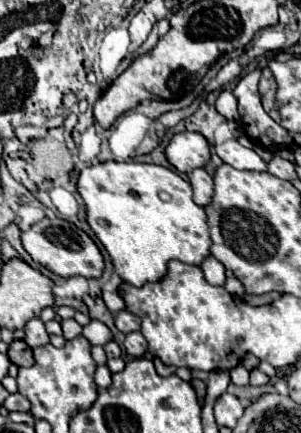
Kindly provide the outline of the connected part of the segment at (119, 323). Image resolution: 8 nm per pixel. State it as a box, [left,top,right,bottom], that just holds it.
[114,310,140,334]

